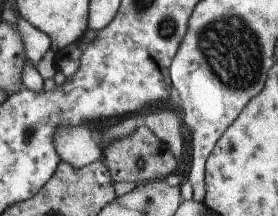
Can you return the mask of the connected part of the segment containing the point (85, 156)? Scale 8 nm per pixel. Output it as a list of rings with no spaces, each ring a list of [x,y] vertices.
[[[91,126],[60,127],[56,131],[54,142],[60,159],[74,168],[92,164],[103,159],[99,144],[93,139]]]

